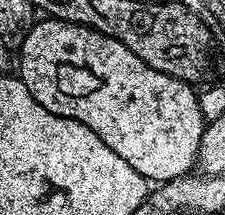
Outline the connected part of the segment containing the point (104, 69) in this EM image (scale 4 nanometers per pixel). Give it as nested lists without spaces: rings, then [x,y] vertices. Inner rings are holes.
[[[44,17],[32,24],[26,41],[22,41],[18,49],[18,71],[38,105],[50,109],[50,113],[94,129],[94,133],[98,133],[98,137],[102,137],[102,141],[106,141],[106,145],[110,145],[110,149],[114,149],[114,153],[118,153],[118,157],[122,157],[130,169],[153,184],[169,183],[196,166],[196,154],[206,120],[197,92],[192,92],[195,91],[193,84],[183,83],[146,65],[146,61],[142,61],[118,40],[101,31],[79,27],[77,23]]]

